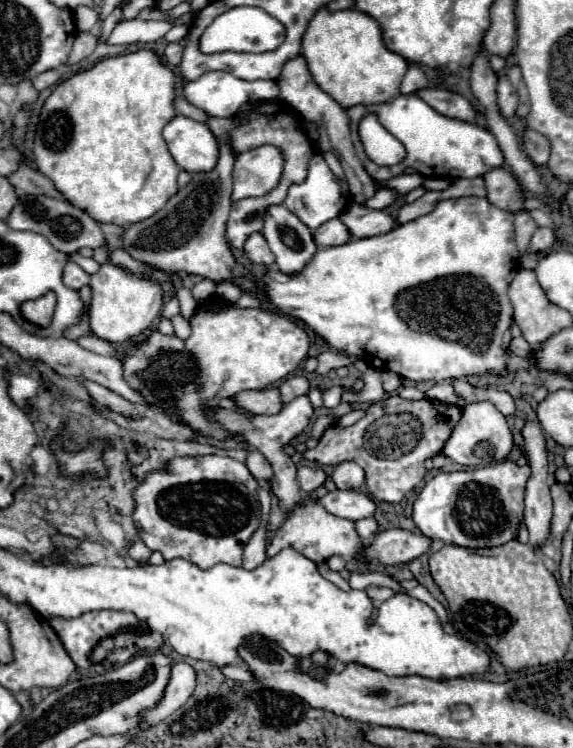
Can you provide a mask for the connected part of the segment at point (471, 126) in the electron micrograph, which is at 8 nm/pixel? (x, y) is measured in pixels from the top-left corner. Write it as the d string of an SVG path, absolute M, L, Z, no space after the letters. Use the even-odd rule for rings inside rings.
M397 95L393 101L387 103L373 103L373 105L353 105L347 109L349 121L351 121L351 131L355 135L357 123L361 117L367 113L375 113L383 127L395 135L407 149L407 157L403 159L405 167L411 167L419 171L423 177L449 177L449 179L459 179L459 177L479 177L495 167L503 165L503 153L493 139L493 135L475 123L459 121L445 117L431 109L423 99L417 95Z

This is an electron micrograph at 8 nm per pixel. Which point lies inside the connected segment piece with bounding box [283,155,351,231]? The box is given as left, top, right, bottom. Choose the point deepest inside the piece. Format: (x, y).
(321, 197)

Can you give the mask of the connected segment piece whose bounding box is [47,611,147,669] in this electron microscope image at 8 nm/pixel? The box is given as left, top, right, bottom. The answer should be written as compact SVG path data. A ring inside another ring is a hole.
M89 611L85 615L79 615L77 619L53 617L47 621L59 635L59 639L61 639L63 647L67 649L67 653L71 655L73 663L81 669L93 667L93 661L89 659L89 651L93 651L93 643L97 643L97 639L105 639L105 635L117 635L117 631L129 631L129 627L133 627L133 631L147 631L145 623L141 623L141 619L137 619L135 615L129 615L127 611Z

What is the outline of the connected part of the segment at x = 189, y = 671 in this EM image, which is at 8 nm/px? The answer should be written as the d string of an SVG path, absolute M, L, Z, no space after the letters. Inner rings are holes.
M175 663L169 685L165 689L165 697L153 711L145 713L145 725L141 729L147 729L149 725L159 723L175 709L179 709L193 695L195 685L197 685L197 671L189 663Z

